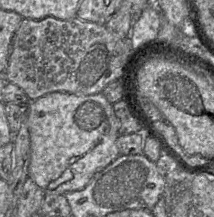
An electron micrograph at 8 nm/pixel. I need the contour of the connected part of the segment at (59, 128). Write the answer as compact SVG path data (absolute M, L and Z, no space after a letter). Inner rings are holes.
M53 92L30 101L26 107L26 123L30 137L31 157L28 177L31 178L45 194L65 195L80 191L91 181L92 177L120 156L117 146L119 138L119 120L111 104L103 93L78 95L66 92Z

